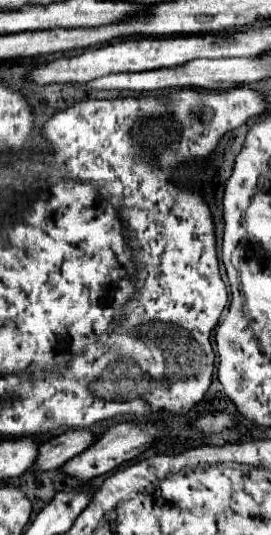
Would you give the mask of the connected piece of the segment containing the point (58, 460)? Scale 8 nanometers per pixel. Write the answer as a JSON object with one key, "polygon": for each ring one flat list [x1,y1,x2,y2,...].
{"polygon":[[67,430,59,436,53,436,53,438,41,442,39,454,37,454,31,470,41,472,41,470,61,468,67,460,71,460,73,456,87,450,91,446,91,442,95,440,95,436,99,436,99,434,95,434,91,430]]}

